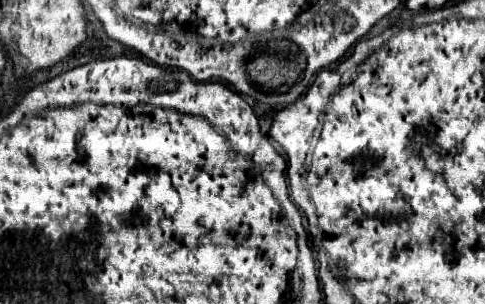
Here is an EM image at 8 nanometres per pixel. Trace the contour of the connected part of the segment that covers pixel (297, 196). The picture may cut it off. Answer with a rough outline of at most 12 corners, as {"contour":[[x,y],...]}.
{"contour":[[339,69],[321,71],[299,101],[273,119],[269,135],[287,153],[293,201],[305,209],[311,139]]}

